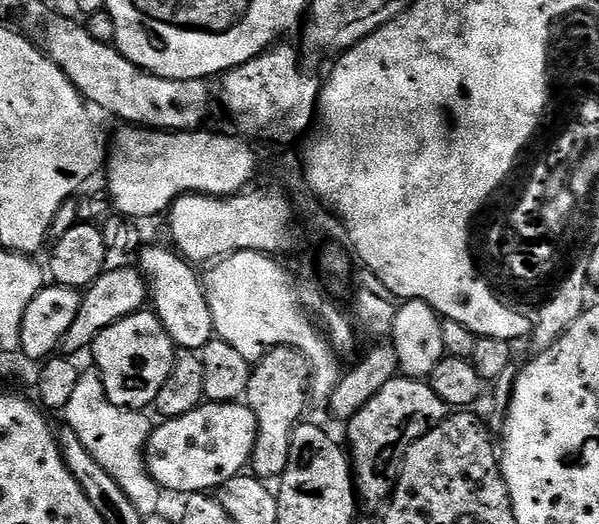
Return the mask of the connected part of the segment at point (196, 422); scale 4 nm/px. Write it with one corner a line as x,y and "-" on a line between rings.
205,402
187,414
166,419
154,427
149,436
149,447
145,450
145,465
166,493
212,493
246,471
253,459
256,436
256,416
247,403

